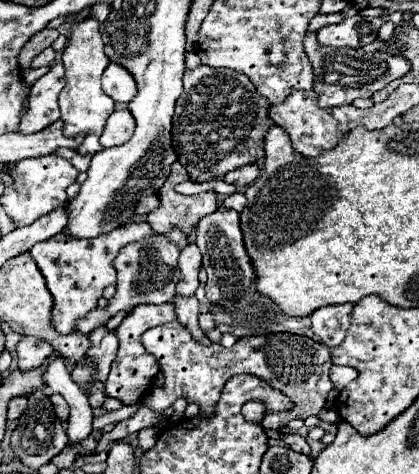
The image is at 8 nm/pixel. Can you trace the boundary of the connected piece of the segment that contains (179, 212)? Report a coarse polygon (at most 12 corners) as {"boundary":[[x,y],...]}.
{"boundary":[[172,164],[158,190],[160,208],[146,216],[154,232],[188,232],[218,208],[214,190],[184,196],[174,190],[188,172]]}

